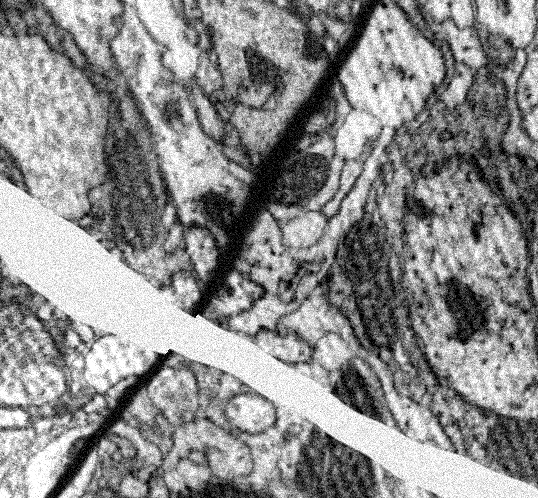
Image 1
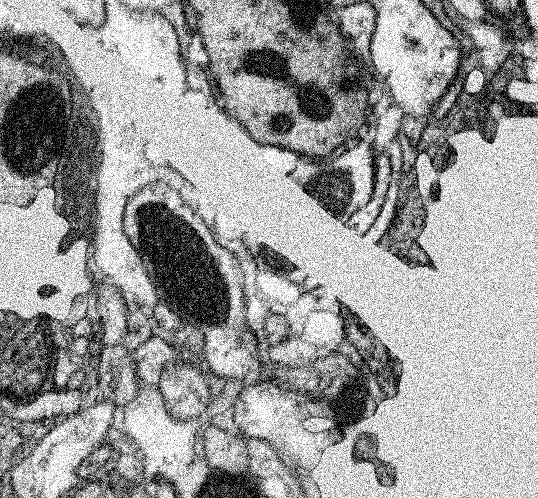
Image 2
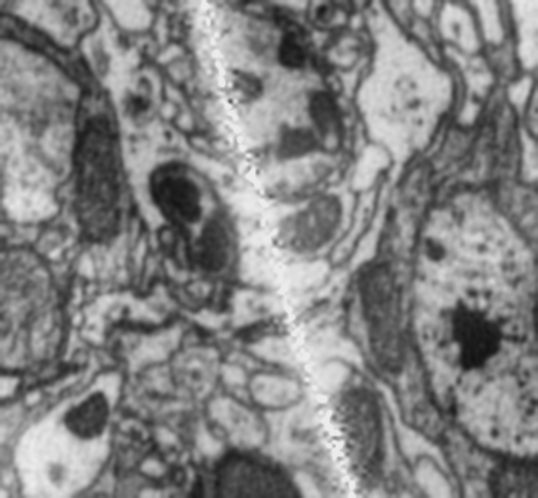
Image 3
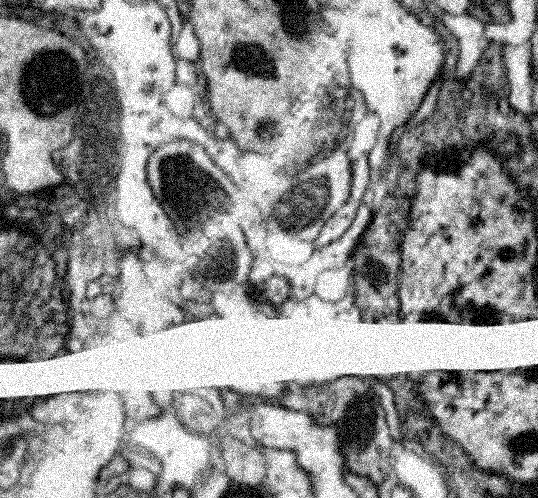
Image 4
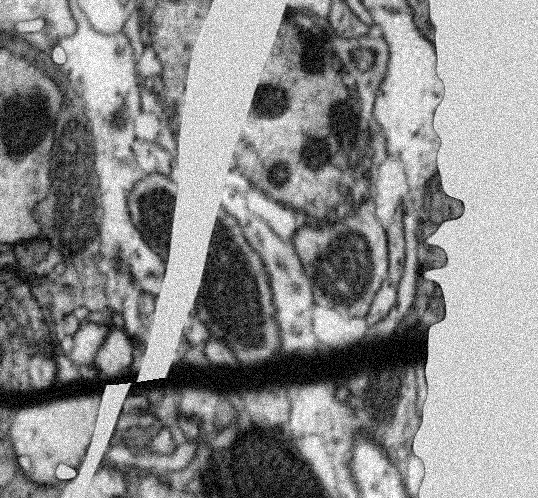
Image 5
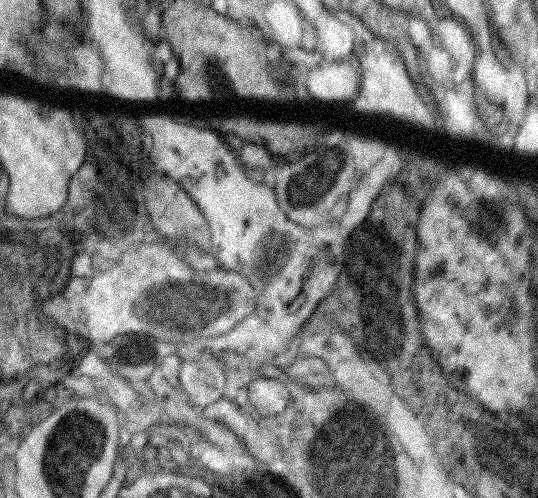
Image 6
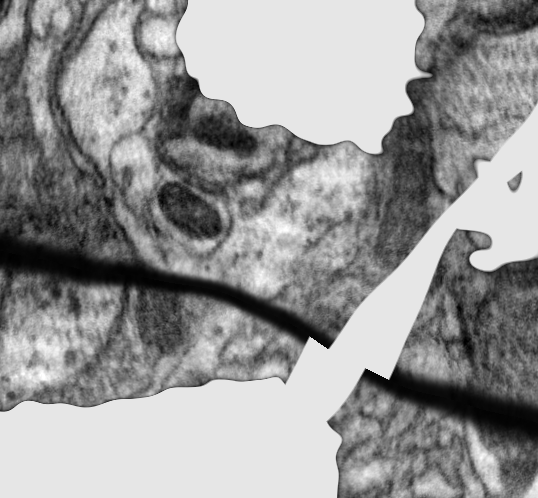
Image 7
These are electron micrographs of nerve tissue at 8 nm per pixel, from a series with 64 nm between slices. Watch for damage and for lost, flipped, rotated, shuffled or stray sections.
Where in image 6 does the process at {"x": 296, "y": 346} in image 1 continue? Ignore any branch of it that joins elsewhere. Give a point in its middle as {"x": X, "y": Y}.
{"x": 313, "y": 374}

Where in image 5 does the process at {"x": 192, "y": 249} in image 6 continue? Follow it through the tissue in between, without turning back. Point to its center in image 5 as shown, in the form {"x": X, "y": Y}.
{"x": 219, "y": 354}

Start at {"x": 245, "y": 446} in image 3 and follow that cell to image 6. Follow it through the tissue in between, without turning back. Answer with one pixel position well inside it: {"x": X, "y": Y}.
{"x": 258, "y": 441}

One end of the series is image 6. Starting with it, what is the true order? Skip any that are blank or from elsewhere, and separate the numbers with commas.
6, 7, 1, 3, 5, 4, 2

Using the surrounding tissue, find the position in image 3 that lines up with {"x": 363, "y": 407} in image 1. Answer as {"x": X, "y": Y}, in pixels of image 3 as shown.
{"x": 363, "y": 436}

